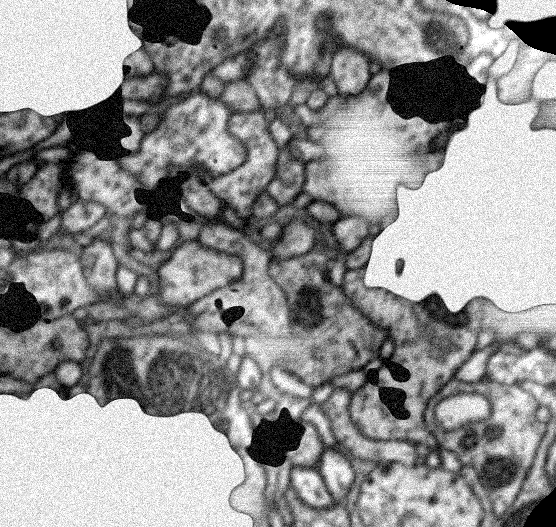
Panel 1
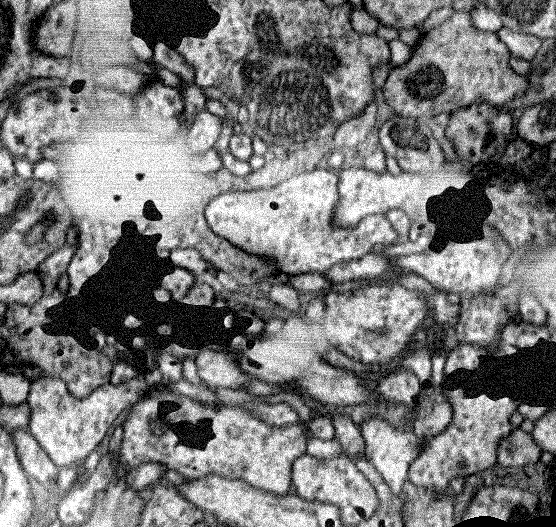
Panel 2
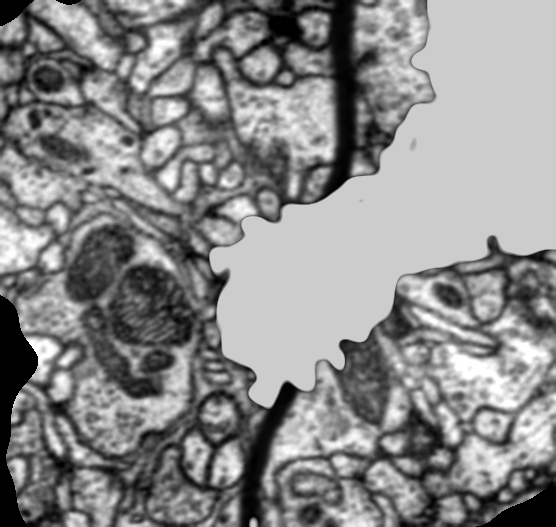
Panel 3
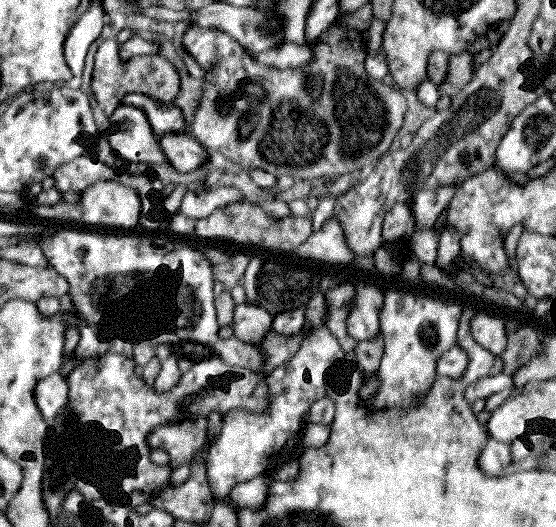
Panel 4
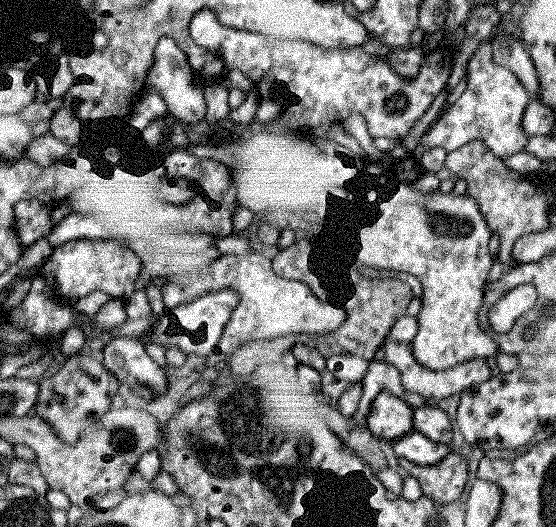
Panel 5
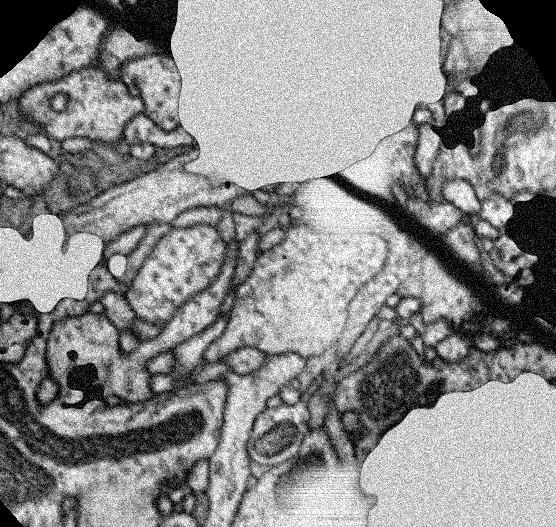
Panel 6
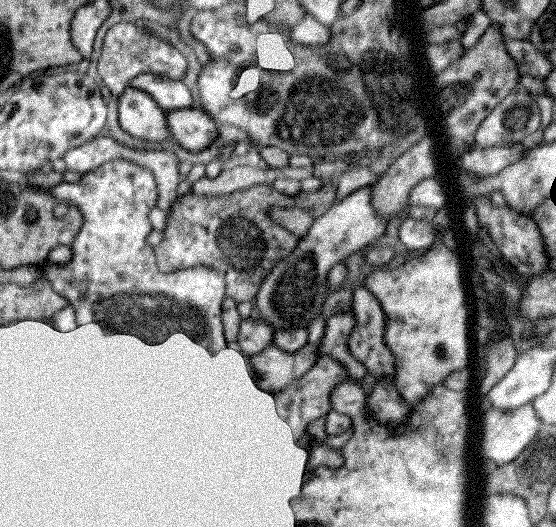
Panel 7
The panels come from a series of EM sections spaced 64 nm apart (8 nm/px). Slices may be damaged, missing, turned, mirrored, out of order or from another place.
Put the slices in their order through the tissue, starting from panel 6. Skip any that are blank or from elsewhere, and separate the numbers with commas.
6, 2, 5, 1, 3, 7, 4

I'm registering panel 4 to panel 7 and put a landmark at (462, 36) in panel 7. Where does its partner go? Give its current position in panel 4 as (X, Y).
(486, 44)

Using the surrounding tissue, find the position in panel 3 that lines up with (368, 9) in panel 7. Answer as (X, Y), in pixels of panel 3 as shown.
(34, 311)

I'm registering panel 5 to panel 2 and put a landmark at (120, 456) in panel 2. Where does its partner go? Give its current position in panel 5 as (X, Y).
(441, 75)

